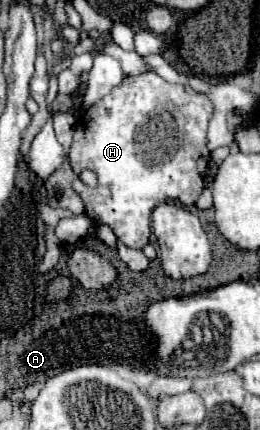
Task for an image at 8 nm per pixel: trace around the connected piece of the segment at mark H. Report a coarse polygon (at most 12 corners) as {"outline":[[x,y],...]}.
{"outline":[[155,72],[89,108],[87,216],[129,248],[205,188],[213,102]]}

